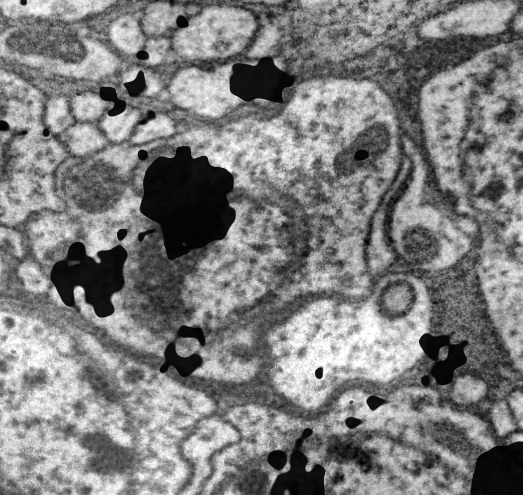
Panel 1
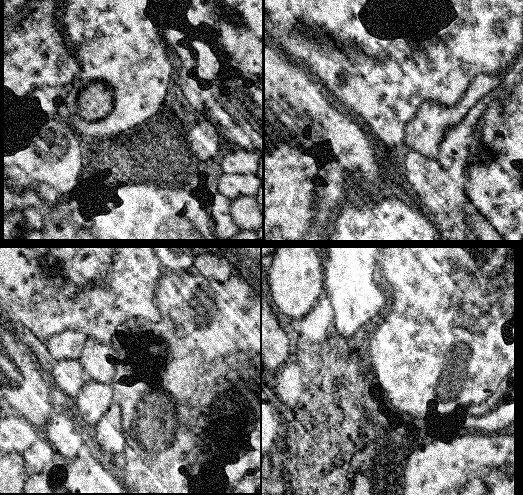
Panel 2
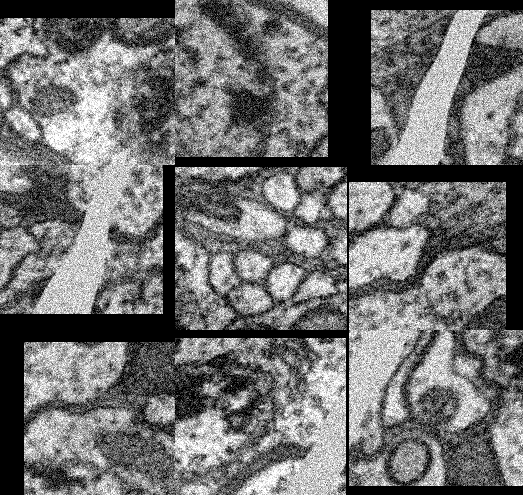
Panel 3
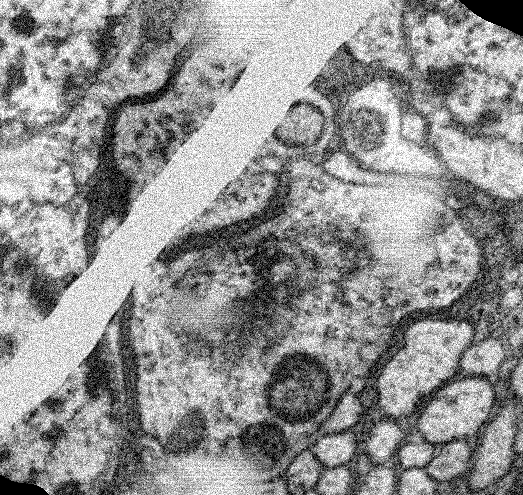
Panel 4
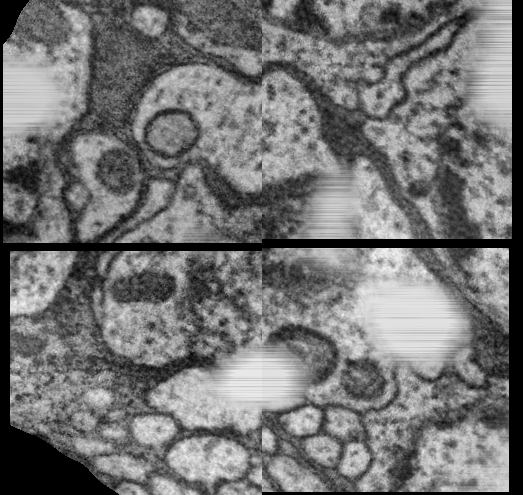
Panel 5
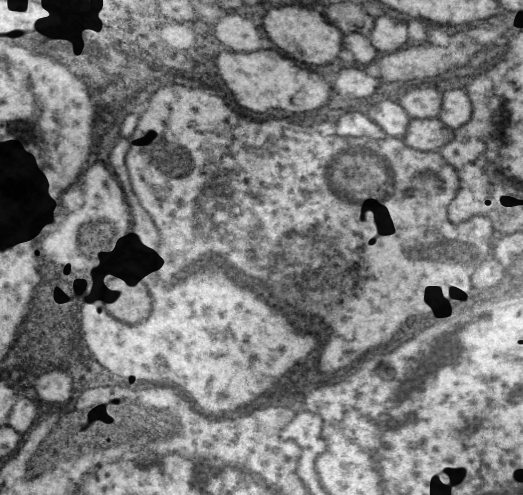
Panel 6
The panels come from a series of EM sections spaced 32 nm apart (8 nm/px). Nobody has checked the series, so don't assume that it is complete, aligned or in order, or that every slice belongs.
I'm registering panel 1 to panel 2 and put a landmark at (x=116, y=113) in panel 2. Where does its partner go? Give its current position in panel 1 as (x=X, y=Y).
(x=414, y=316)

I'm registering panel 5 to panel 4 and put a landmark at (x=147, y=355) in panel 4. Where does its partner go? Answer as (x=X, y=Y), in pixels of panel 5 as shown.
(x=405, y=253)

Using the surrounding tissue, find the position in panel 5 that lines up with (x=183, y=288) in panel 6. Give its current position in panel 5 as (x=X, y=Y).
(x=215, y=170)

